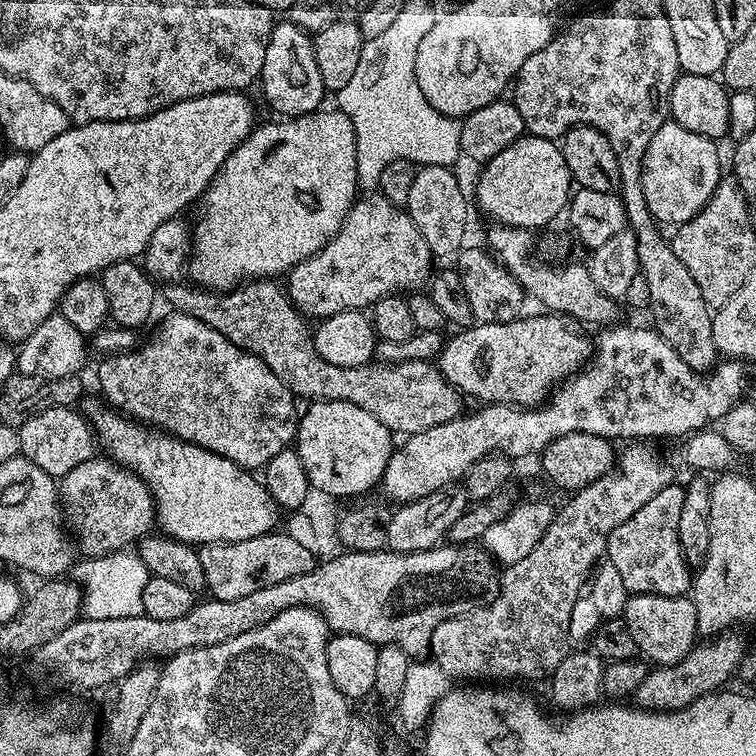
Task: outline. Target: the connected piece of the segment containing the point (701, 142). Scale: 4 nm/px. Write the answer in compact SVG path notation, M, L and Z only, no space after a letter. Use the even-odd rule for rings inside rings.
M675 122L662 125L658 134L654 134L644 155L642 194L646 194L646 206L650 206L650 214L661 225L685 224L708 205L708 199L722 179L720 152L716 148L719 148L717 141L694 134L694 130L686 130L686 126Z

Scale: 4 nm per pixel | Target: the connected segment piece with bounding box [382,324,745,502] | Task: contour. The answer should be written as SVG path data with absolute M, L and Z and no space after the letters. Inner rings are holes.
M624 324L621 328L619 326L608 326L603 329L604 332L597 340L594 340L594 351L591 353L590 359L577 371L575 374L569 375L551 393L550 399L539 406L517 406L515 404L486 404L477 407L477 412L461 414L455 420L446 422L442 426L430 426L430 430L419 432L413 436L407 437L404 445L397 447L393 451L392 457L388 460L388 465L384 471L384 479L382 481L382 489L389 496L389 501L407 502L409 500L417 500L418 498L426 498L426 494L434 494L438 490L442 490L448 484L455 484L461 478L464 478L468 471L476 462L484 456L492 453L503 453L505 456L511 458L518 458L518 456L532 456L532 458L539 457L544 448L553 440L562 434L570 434L571 432L585 432L586 434L594 434L595 436L606 436L613 442L619 440L640 440L643 436L680 436L679 438L687 438L694 432L698 432L709 427L711 422L718 422L732 409L736 404L741 403L745 399L744 396L744 368L745 365L739 360L731 358L725 359L723 362L717 363L707 374L696 372L690 366L686 366L686 362L682 362L682 358L678 358L676 351L672 349L672 345L664 341L660 337L660 333L648 328L631 328L630 325Z

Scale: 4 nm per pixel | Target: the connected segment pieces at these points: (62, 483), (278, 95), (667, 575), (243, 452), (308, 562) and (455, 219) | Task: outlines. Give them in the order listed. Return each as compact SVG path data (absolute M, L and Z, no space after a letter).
M94 454L58 480L67 527L85 557L131 549L143 536L149 535L157 523L156 501L143 477L133 469L123 468L107 455L100 455Z
M291 22L277 23L270 34L270 42L266 46L266 62L260 71L259 87L264 87L264 100L277 112L280 118L305 116L307 112L315 112L326 97L326 89L322 82L322 74L318 74L318 58L314 58L313 37Z
M665 483L657 488L656 493L634 514L622 522L610 534L607 563L612 564L626 582L629 594L651 594L653 596L675 596L676 588L676 560L678 564L678 514L682 514L684 488L681 485Z
M178 311L168 315L172 316L161 322L152 344L99 361L101 364L96 376L100 379L105 398L112 403L109 405L141 425L151 426L177 440L185 440L187 444L196 444L224 456L240 468L263 469L274 454L289 447L296 439L297 397L292 395L282 378L266 366L266 362L234 346L234 342L222 338L222 334L206 326L206 322L198 322L198 318L190 318Z
M273 530L264 536L246 538L233 544L205 544L199 549L199 554L205 589L217 600L233 600L242 598L242 594L254 594L254 590L262 590L262 586L286 582L286 578L301 576L314 567L314 553L294 542L284 530Z
M425 164L417 167L416 177L412 189L410 189L410 198L406 205L409 218L414 222L414 226L418 226L418 234L422 234L422 238L426 238L426 246L436 258L440 258L440 256L455 257L466 244L464 235L468 232L468 200L464 197L464 188L460 185L459 178L452 171L451 167L443 164Z

